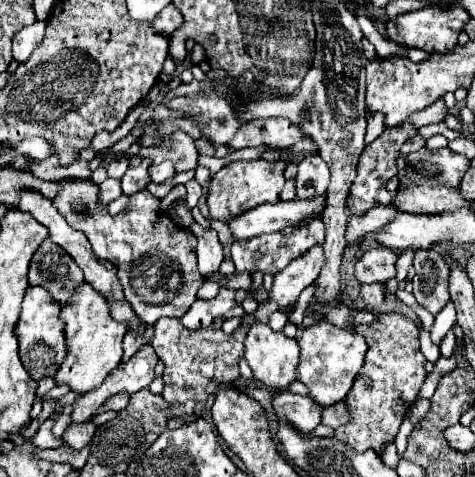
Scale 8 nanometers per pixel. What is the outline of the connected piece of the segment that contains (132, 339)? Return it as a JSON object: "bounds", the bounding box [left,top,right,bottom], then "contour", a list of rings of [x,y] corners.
{"bounds":[123,326,153,362],"contour":[[[147,326],[147,330],[143,334],[135,334],[135,332],[127,332],[125,334],[125,340],[123,340],[123,362],[127,362],[143,344],[145,344],[145,338],[151,338],[153,334],[153,326]]]}

